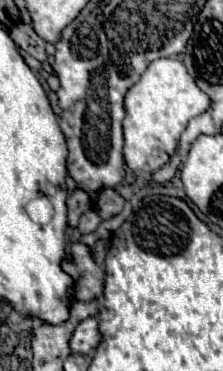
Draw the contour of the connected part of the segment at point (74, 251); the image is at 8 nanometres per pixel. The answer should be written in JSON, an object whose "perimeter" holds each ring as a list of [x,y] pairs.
{"perimeter":[[[73,243],[73,245],[69,245],[67,253],[71,259],[63,263],[63,269],[77,281],[75,297],[79,301],[101,299],[105,275],[103,275],[103,267],[95,265],[91,247],[85,243]]]}

